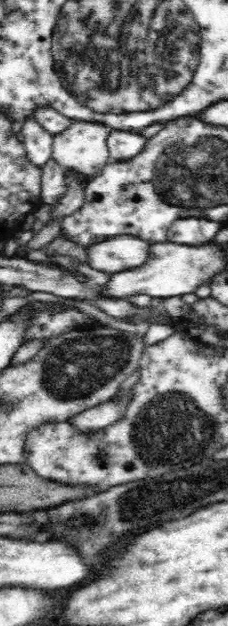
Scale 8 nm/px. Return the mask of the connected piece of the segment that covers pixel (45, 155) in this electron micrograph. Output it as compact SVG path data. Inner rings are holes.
M26 119L21 131L22 144L27 152L27 157L36 166L41 167L52 159L53 136L44 130L34 120Z

